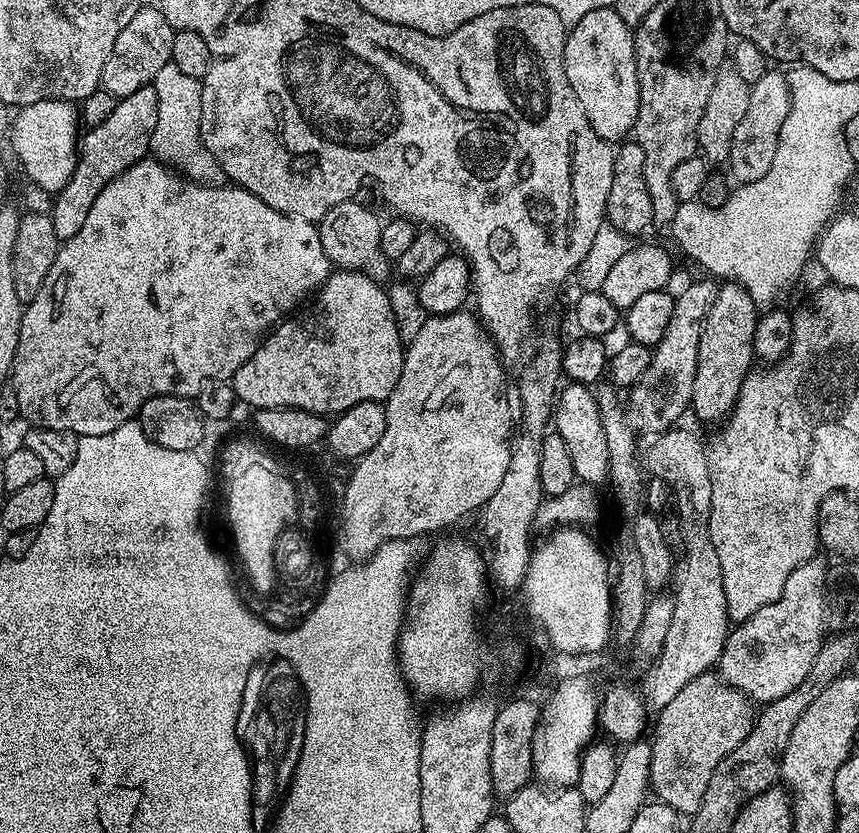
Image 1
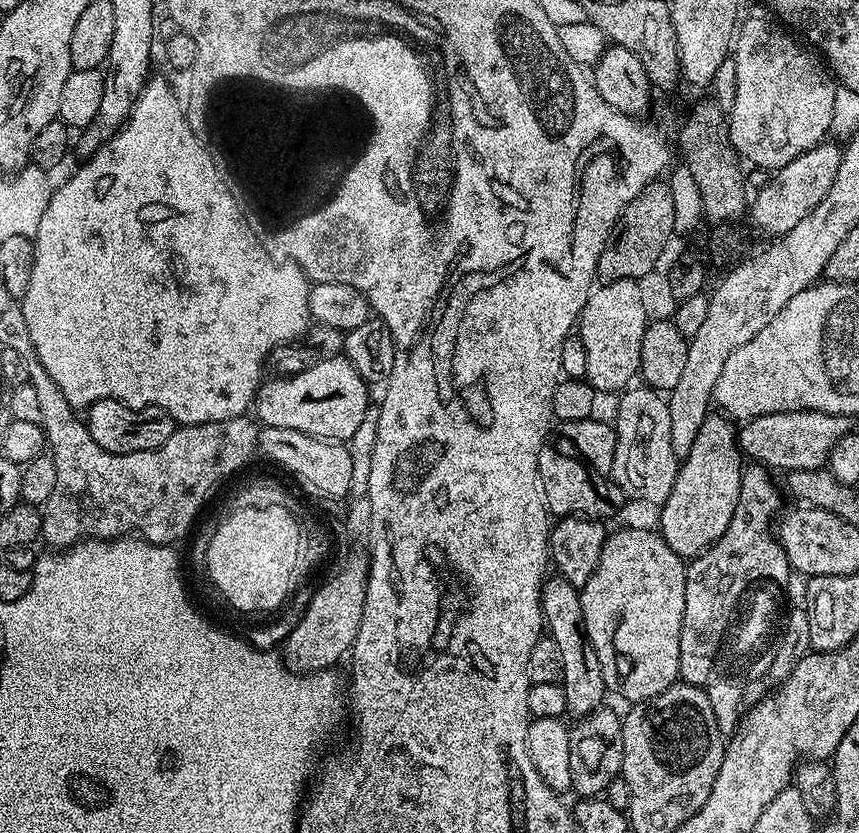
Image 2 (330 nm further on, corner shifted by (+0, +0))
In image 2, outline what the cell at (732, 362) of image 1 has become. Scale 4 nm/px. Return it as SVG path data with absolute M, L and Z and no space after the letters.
M723 414L708 415L706 422L702 422L702 430L698 430L698 438L694 438L694 446L690 446L690 454L682 458L670 498L658 508L658 531L670 550L682 558L695 558L726 534L734 506L738 506L740 460L737 425Z

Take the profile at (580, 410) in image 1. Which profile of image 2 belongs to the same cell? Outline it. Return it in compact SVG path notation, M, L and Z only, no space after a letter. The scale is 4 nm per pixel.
M620 528L602 546L598 566L590 582L579 589L586 634L602 665L602 678L609 693L617 692L627 702L653 700L680 680L678 654L682 634L682 614L686 610L686 564L670 550L659 531L648 528Z

